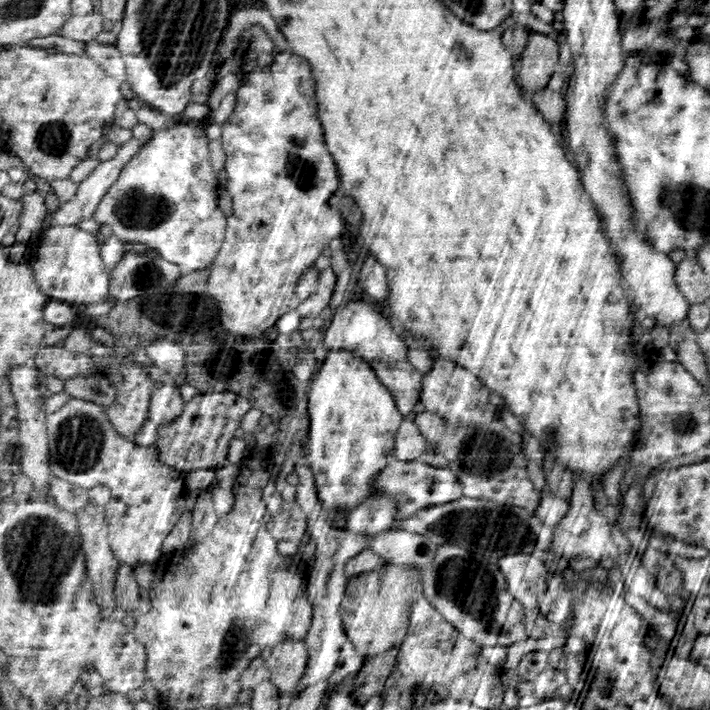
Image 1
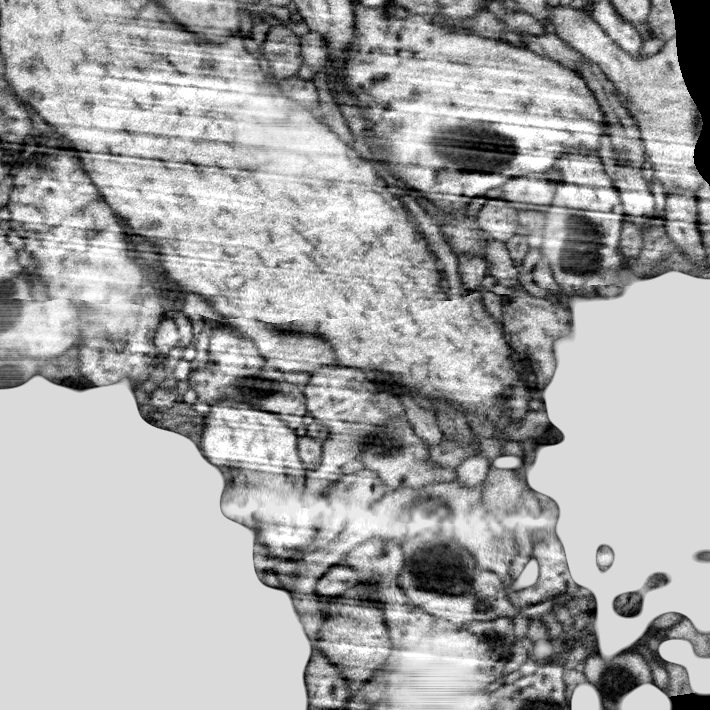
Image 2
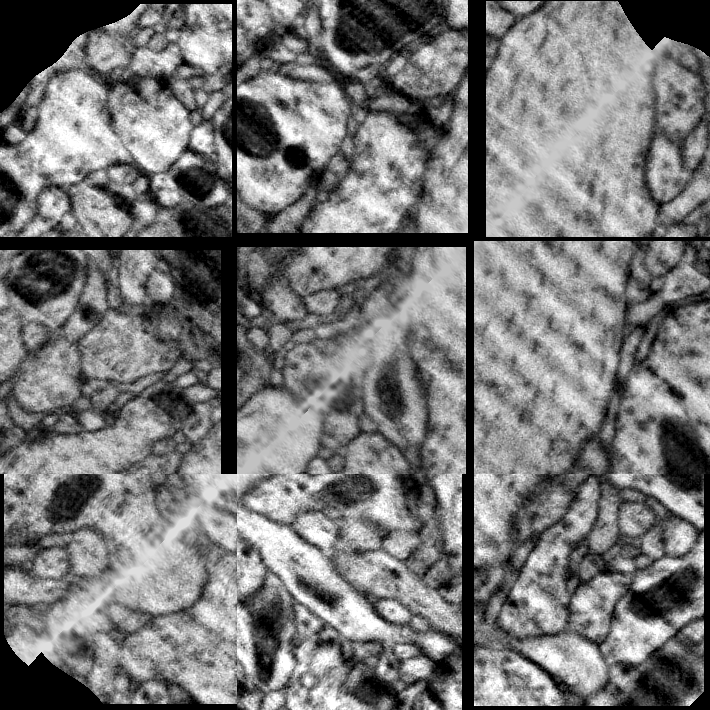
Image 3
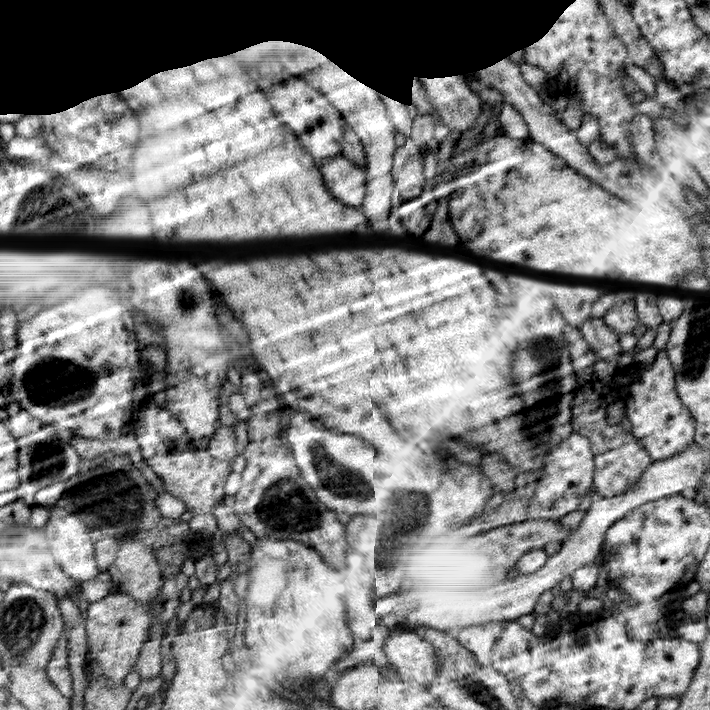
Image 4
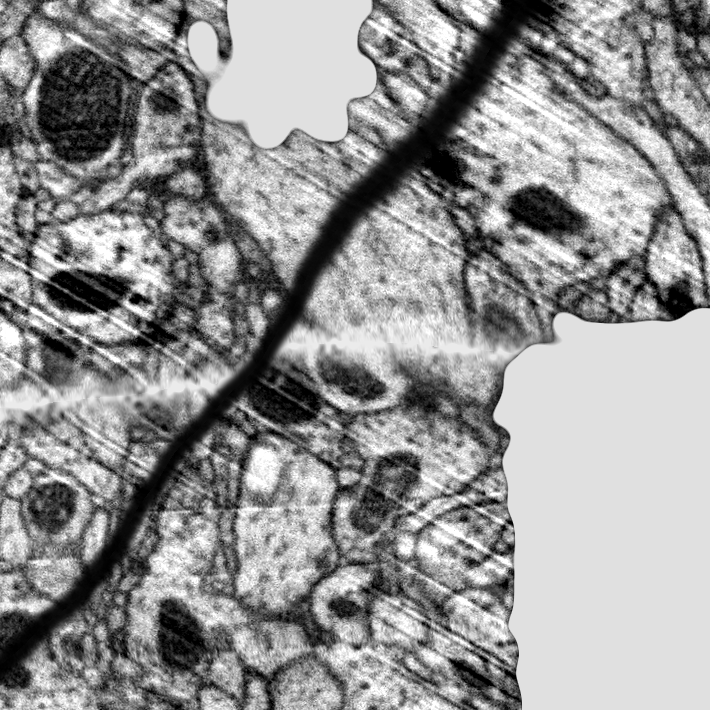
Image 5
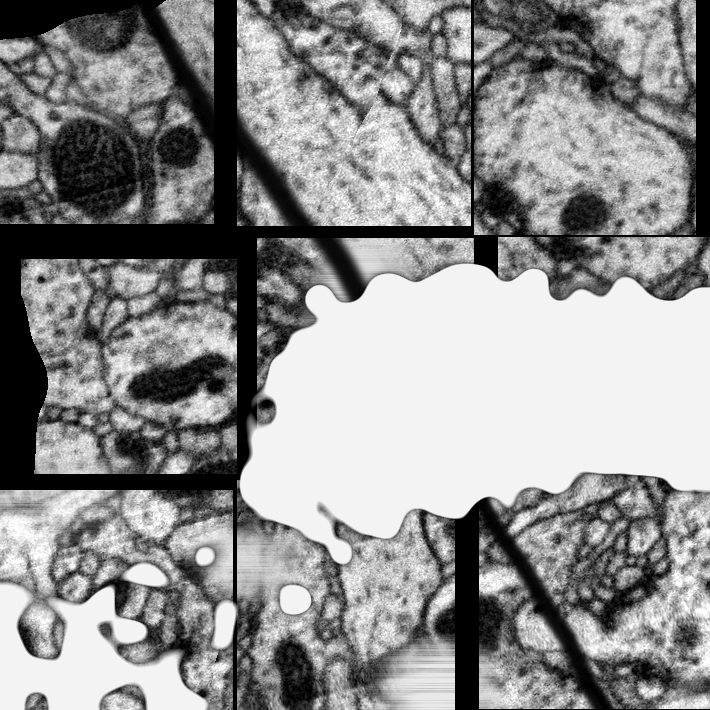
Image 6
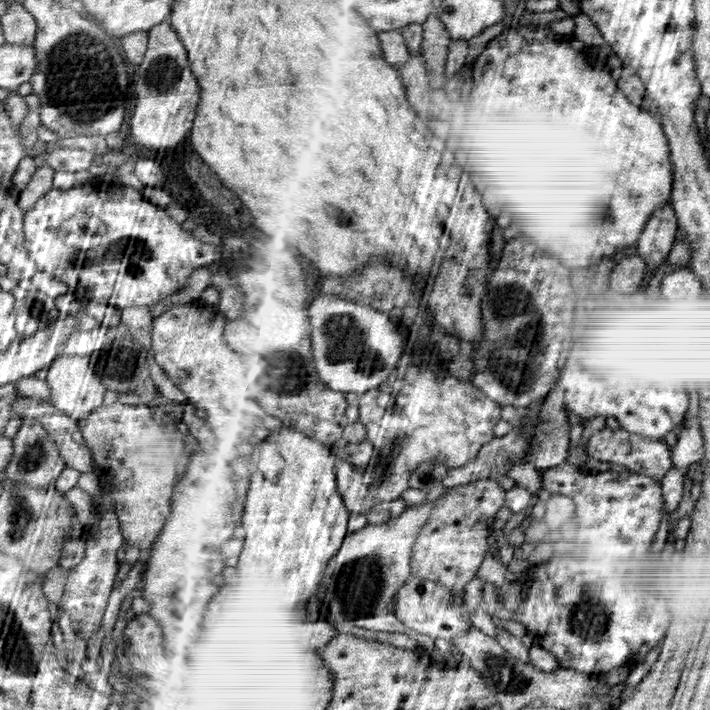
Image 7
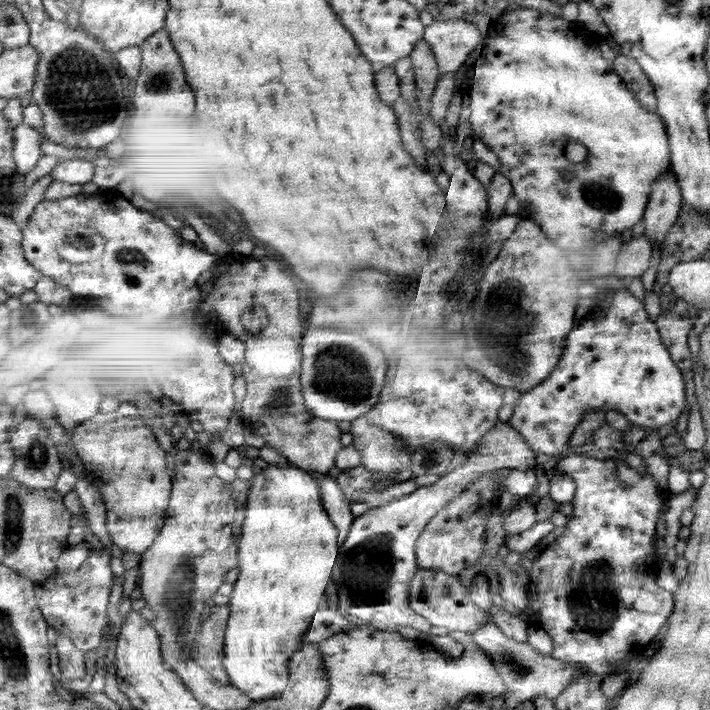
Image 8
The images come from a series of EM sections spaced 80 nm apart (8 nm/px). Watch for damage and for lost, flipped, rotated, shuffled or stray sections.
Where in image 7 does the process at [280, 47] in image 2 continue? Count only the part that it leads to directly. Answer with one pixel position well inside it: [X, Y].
[437, 39]

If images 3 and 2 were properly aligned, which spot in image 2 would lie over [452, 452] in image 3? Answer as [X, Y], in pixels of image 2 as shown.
[366, 325]

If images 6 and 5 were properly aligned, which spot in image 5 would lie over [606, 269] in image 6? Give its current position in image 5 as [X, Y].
[510, 257]

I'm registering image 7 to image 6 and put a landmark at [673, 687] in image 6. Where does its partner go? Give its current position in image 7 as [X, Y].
[568, 669]

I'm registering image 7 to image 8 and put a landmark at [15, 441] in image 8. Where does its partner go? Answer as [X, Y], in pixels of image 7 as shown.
[19, 429]

